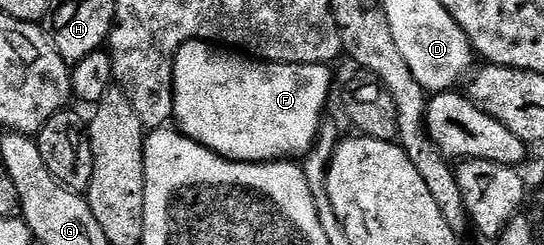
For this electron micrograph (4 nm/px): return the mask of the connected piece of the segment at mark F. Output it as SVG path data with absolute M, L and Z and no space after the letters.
M189 40L174 59L174 120L183 136L187 136L189 140L195 140L197 144L202 144L206 148L211 148L219 156L225 156L228 160L247 164L265 164L282 162L287 158L298 158L294 156L301 157L314 147L318 130L324 123L322 111L325 110L326 99L330 96L330 70L325 64L272 64L257 58L247 58L237 51L215 46L205 40Z

